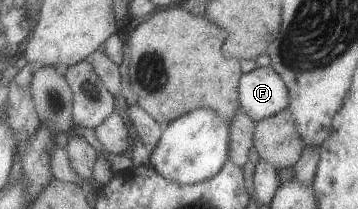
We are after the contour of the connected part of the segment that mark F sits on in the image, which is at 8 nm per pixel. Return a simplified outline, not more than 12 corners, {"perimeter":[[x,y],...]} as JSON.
{"perimeter":[[271,68],[239,78],[238,102],[255,122],[284,110],[288,93]]}

